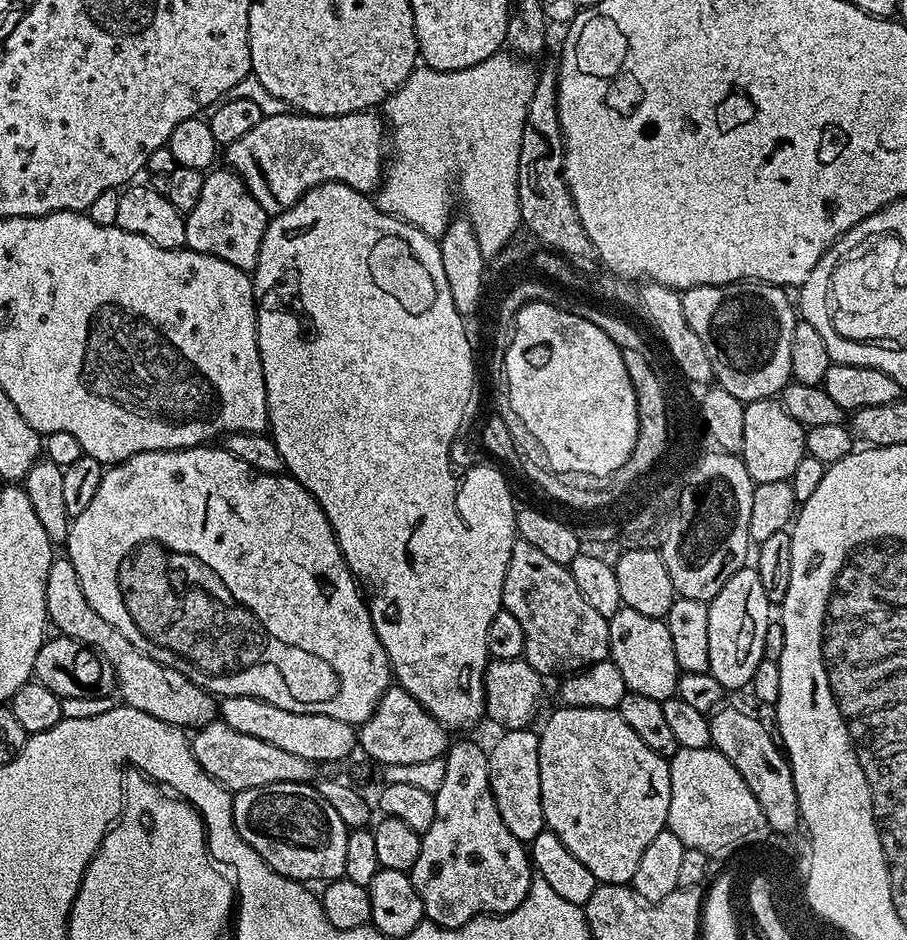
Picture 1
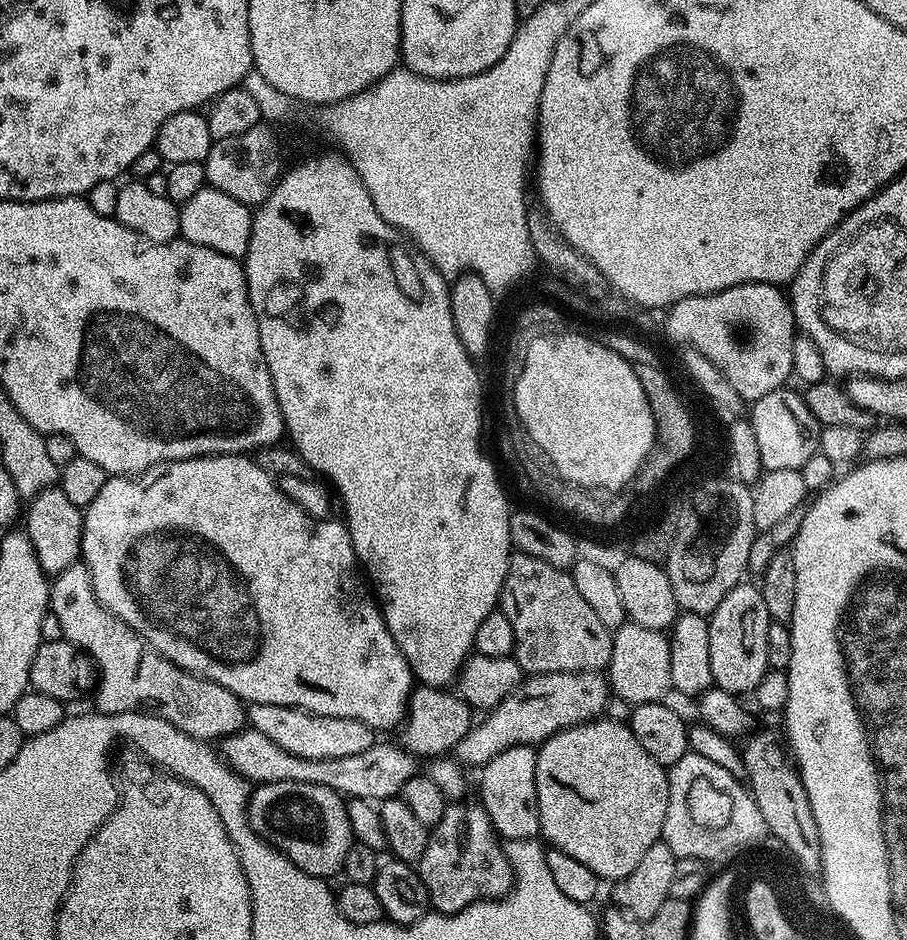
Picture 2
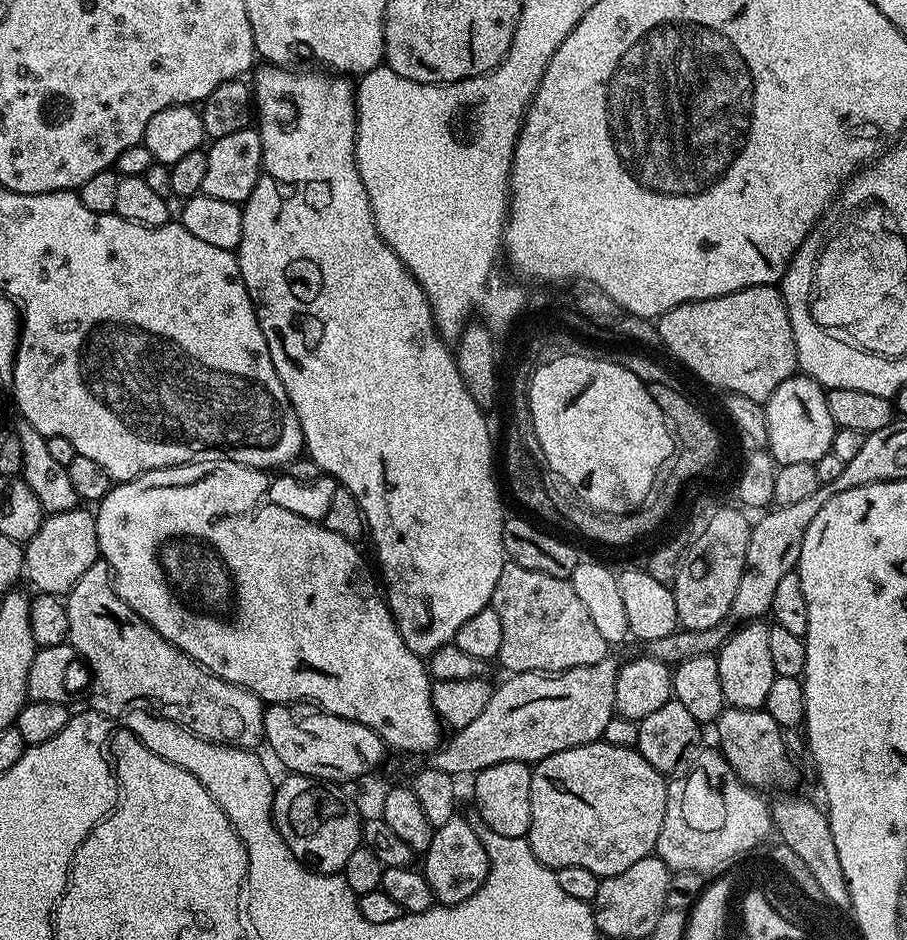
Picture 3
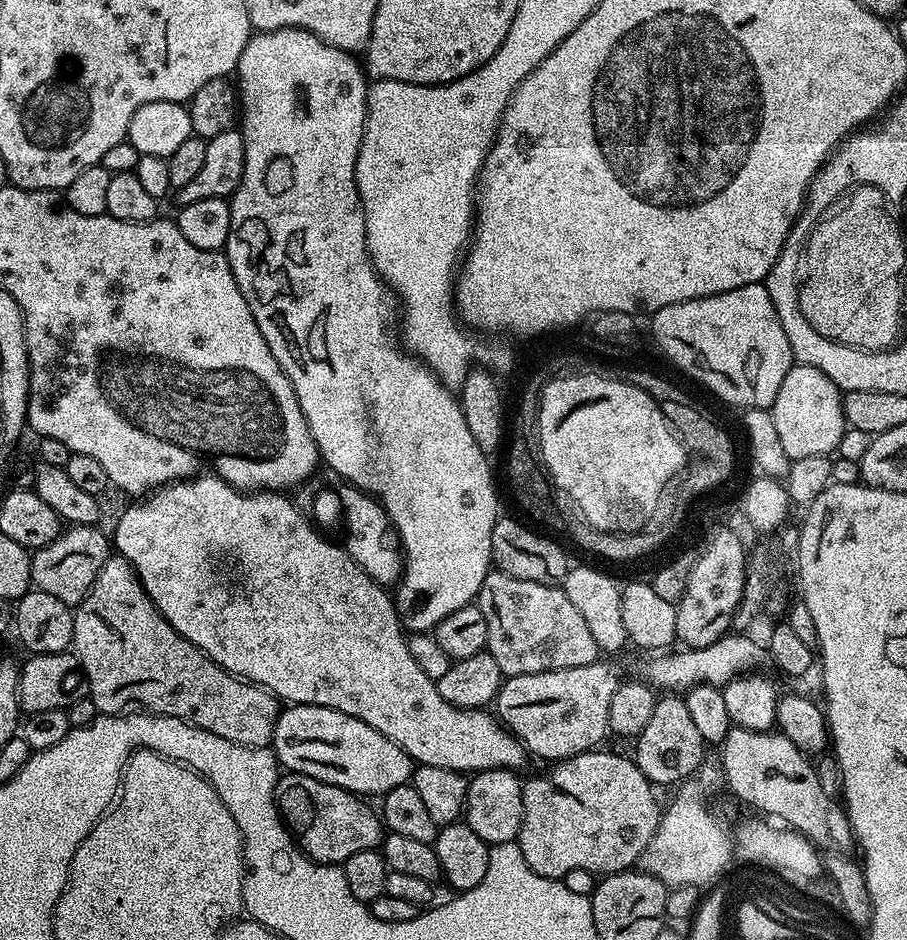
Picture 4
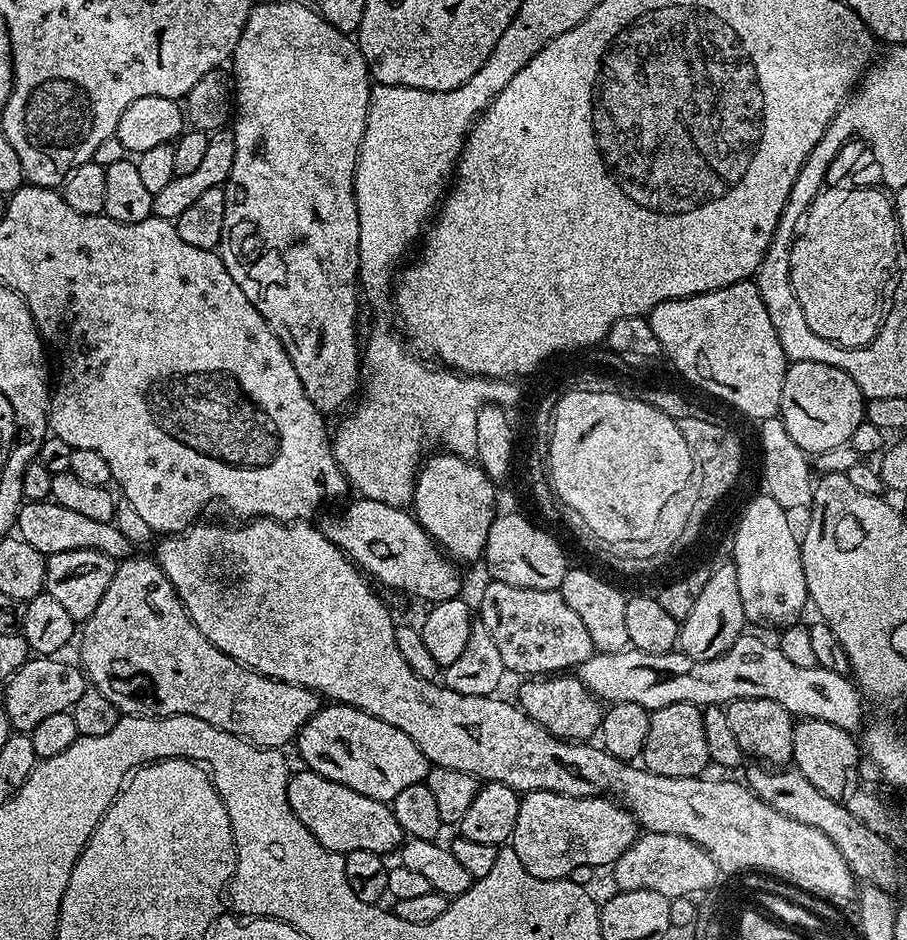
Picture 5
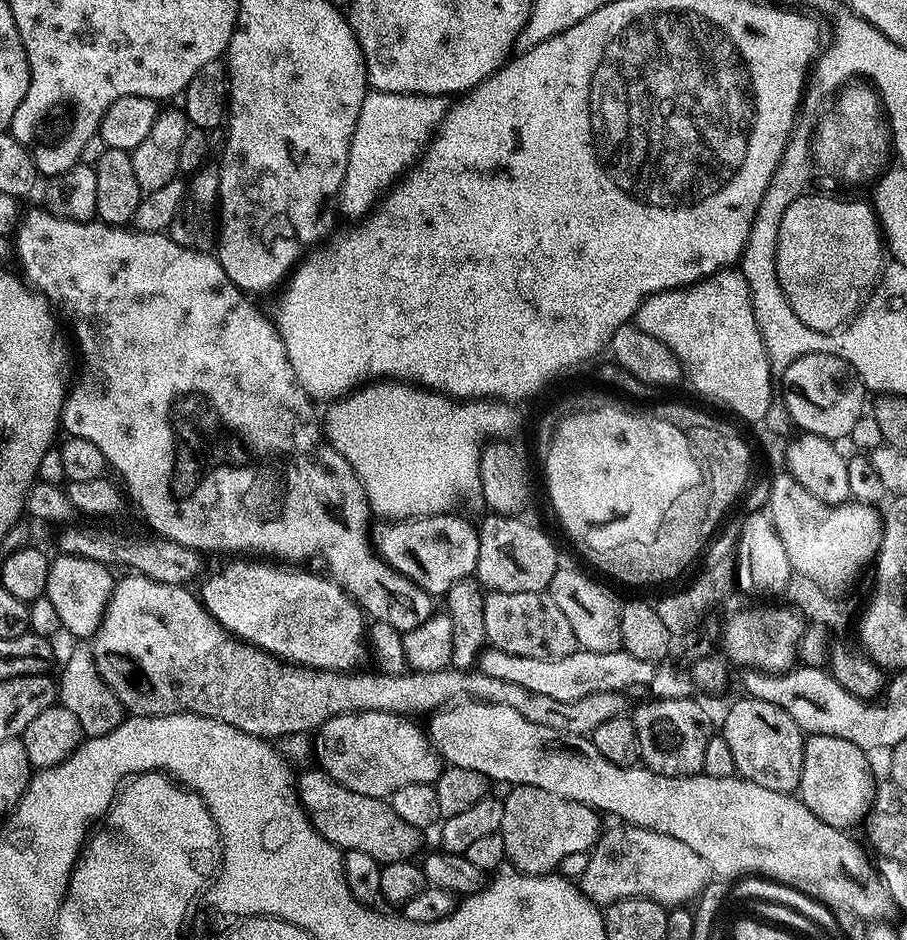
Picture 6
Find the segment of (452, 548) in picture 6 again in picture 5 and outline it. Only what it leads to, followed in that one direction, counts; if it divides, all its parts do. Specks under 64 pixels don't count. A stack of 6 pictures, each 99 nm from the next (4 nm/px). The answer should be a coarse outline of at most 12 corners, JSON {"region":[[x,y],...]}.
{"region":[[356,498],[330,538],[361,571],[428,600],[458,566],[405,509]]}

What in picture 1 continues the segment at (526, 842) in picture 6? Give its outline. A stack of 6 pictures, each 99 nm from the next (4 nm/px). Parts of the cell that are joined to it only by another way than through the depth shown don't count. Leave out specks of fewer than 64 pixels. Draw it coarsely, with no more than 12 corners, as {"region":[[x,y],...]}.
{"region":[[615,708],[538,732],[547,831],[631,885],[668,827],[669,761]]}

